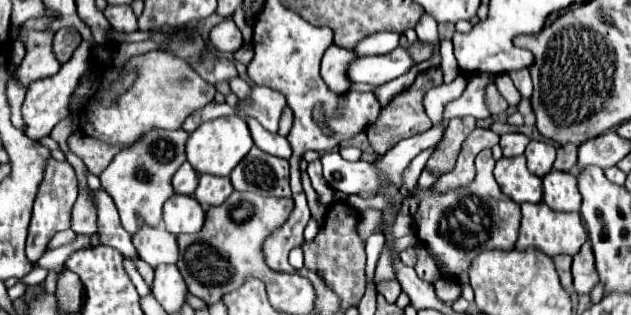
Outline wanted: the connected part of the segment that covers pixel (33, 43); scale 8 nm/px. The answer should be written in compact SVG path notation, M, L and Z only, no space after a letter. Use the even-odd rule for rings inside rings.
M29 29L21 35L17 35L19 41L23 41L27 55L17 67L17 79L25 85L29 85L35 79L43 79L55 75L59 71L59 63L51 51L53 43L53 33L47 31L35 31Z

